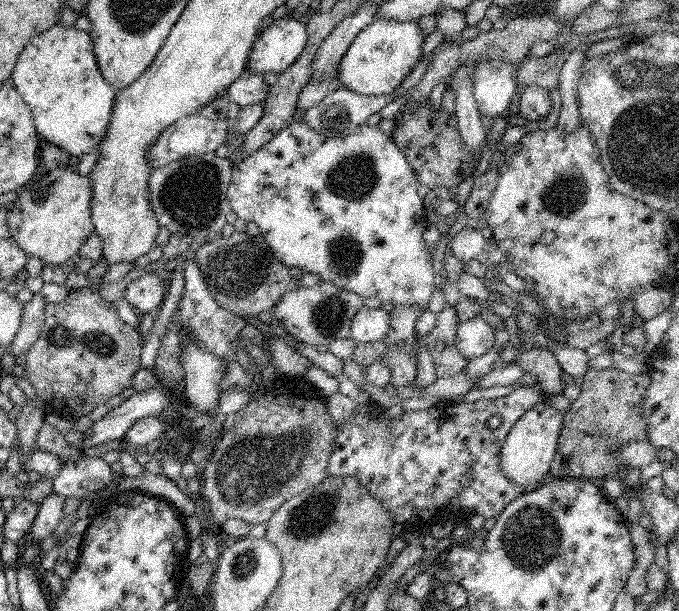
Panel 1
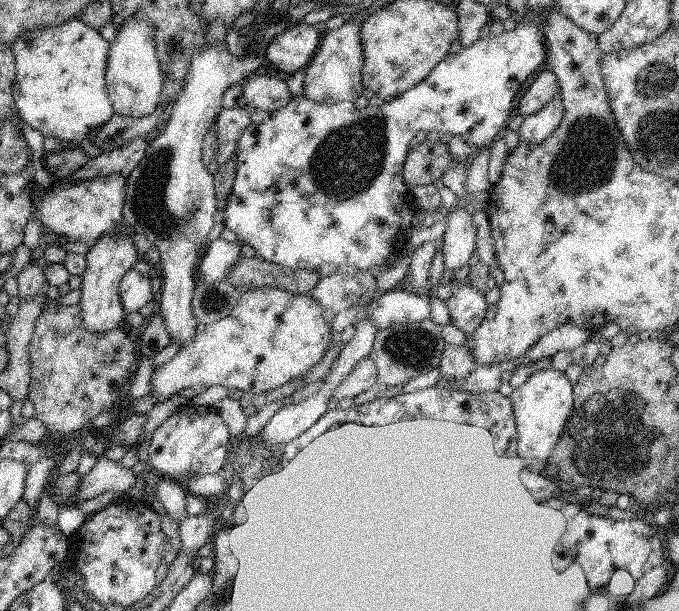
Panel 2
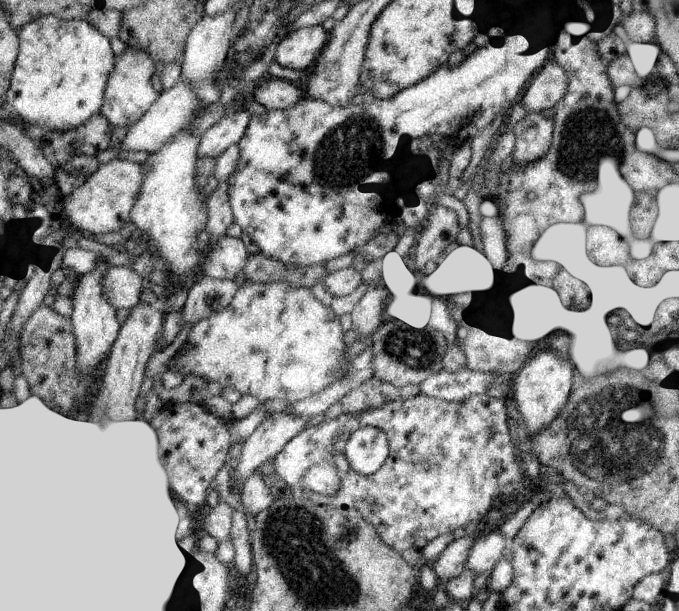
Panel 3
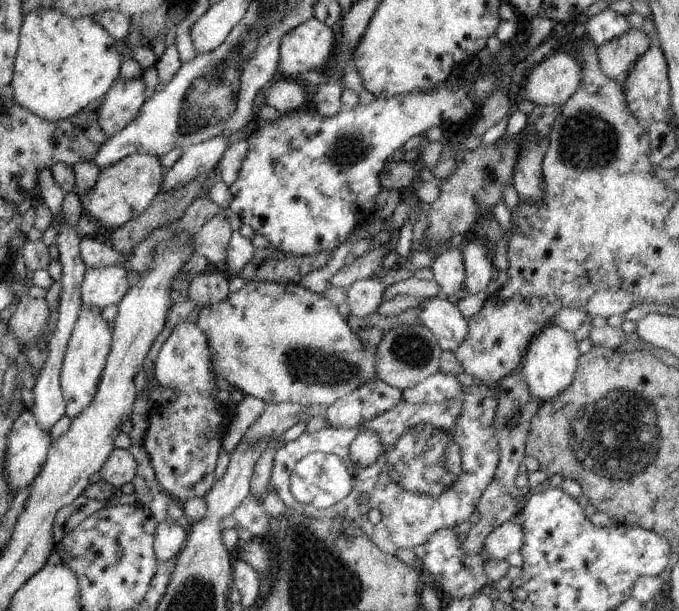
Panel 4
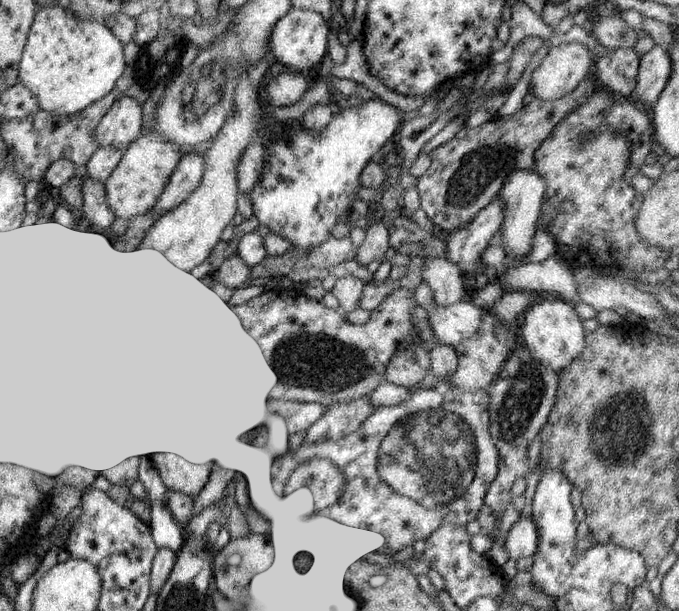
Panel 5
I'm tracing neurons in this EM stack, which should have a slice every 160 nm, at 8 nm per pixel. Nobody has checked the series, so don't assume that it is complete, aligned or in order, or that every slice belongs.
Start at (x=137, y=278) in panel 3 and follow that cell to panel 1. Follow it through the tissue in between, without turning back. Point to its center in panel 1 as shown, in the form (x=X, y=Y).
(x=145, y=295)

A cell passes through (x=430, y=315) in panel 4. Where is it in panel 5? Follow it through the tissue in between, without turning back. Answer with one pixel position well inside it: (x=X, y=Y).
(x=451, y=324)

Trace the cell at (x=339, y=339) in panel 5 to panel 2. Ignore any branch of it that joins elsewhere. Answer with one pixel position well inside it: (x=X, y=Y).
(x=272, y=337)

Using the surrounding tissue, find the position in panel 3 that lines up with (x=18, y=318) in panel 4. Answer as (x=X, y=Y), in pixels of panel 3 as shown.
(x=18, y=318)

